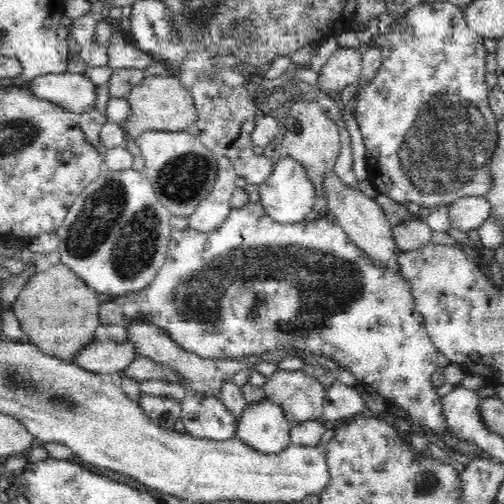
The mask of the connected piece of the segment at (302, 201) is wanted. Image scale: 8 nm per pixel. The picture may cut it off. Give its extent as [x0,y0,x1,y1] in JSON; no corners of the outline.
[258,157,317,224]

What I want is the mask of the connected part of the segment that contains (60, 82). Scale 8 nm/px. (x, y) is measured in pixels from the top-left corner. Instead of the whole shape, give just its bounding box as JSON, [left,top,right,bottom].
[27,71,99,116]

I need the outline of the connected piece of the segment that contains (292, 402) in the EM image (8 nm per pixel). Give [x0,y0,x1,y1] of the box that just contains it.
[263,370,327,424]

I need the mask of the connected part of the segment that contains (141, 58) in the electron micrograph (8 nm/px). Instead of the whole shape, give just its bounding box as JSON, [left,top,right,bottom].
[107,36,160,69]

